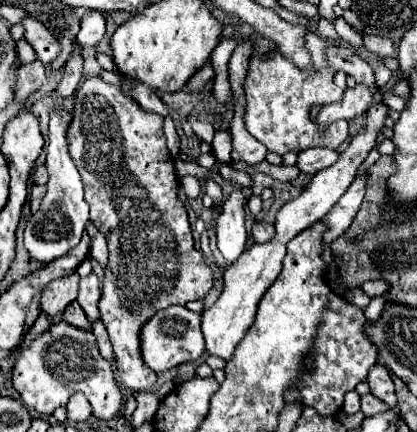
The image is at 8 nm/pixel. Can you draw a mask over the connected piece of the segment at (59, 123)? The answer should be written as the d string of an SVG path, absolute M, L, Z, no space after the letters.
M64 108L50 110L50 124L48 124L48 146L46 146L46 170L48 170L48 184L46 184L46 196L42 198L40 210L32 214L28 220L28 226L24 230L24 246L30 252L34 260L40 262L52 262L54 258L66 254L70 248L74 248L82 234L84 226L88 222L88 204L84 200L82 180L76 170L76 164L72 162L68 154L68 126L70 126L72 114L68 114Z

